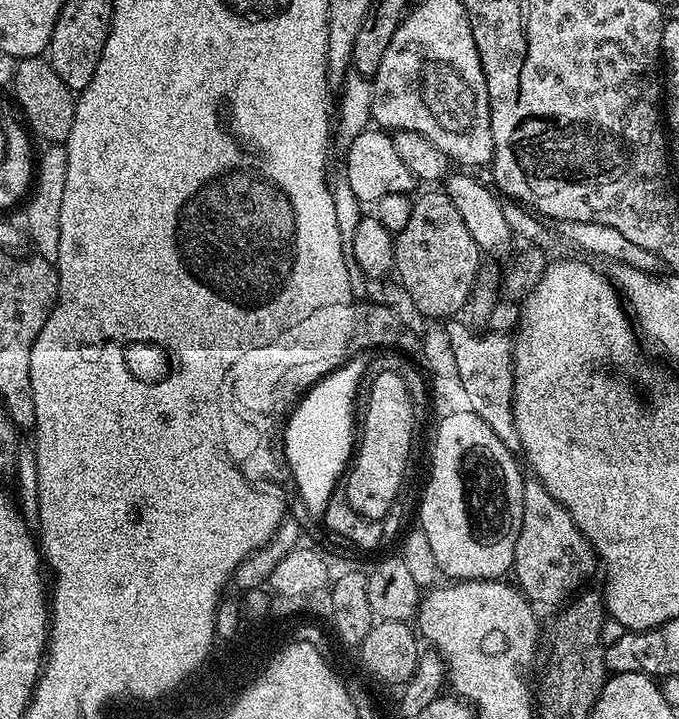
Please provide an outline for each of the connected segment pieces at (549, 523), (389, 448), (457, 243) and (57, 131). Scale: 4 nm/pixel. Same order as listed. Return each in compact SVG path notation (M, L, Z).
M535 478L525 479L524 482L522 530L518 534L512 567L514 569L515 583L518 585L520 591L536 606L541 606L540 604L563 605L581 587L579 584L595 568L596 571L598 568L598 557L594 549L592 549L592 543L584 537L582 530L578 530L574 518L570 518L567 510L546 490L546 486L542 486L542 482Z
M384 372L373 375L368 385L366 401L368 401L368 405L366 405L365 408L363 405L362 408L362 416L364 412L364 433L362 433L361 436L359 433L358 447L355 449L354 459L351 461L350 467L346 472L346 484L348 480L348 489L346 489L346 495L348 501L350 502L350 506L354 506L354 510L358 510L358 514L362 514L366 518L380 522L383 521L383 516L391 510L392 503L395 502L396 495L399 494L400 487L402 487L404 484L404 471L406 471L408 468L408 455L410 455L412 452L412 427L414 427L416 424L416 413L418 413L418 408L412 403L410 392L406 388L406 382L404 382L396 372Z
M424 190L413 199L410 222L394 236L394 272L398 282L414 298L414 306L425 318L440 320L469 307L472 290L480 272L482 253L478 242L466 230L466 222L458 215L447 191Z
M43 55L17 59L16 72L10 83L11 90L16 95L17 106L24 111L23 119L27 127L35 135L37 132L44 139L45 145L67 145L70 130L76 121L76 100L66 82L58 78L54 66Z

